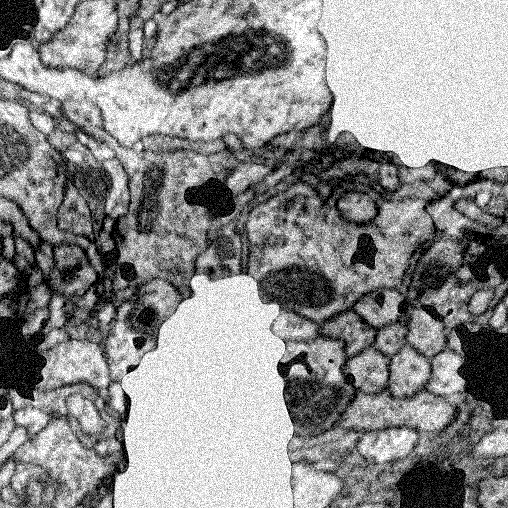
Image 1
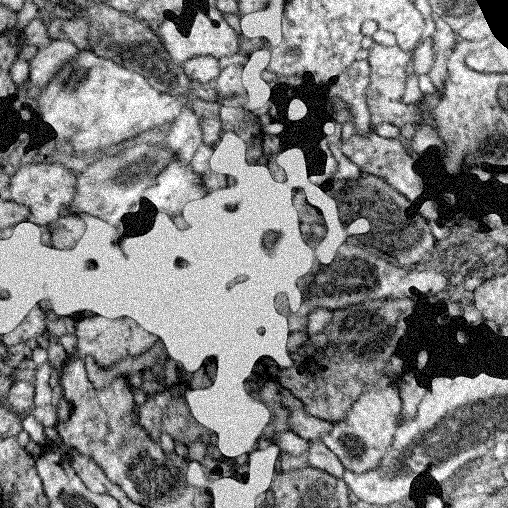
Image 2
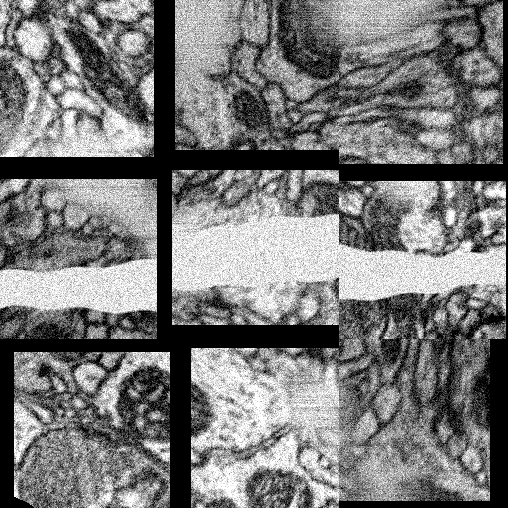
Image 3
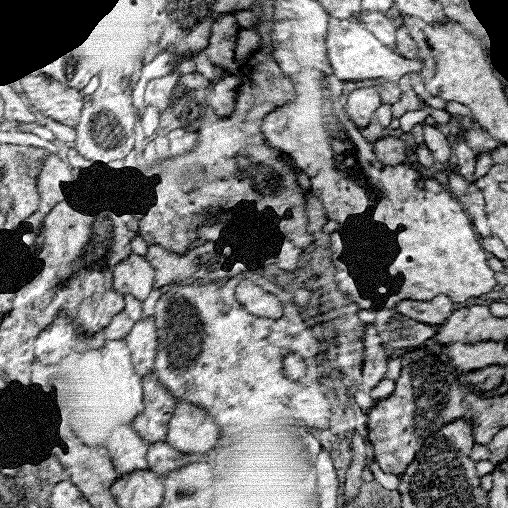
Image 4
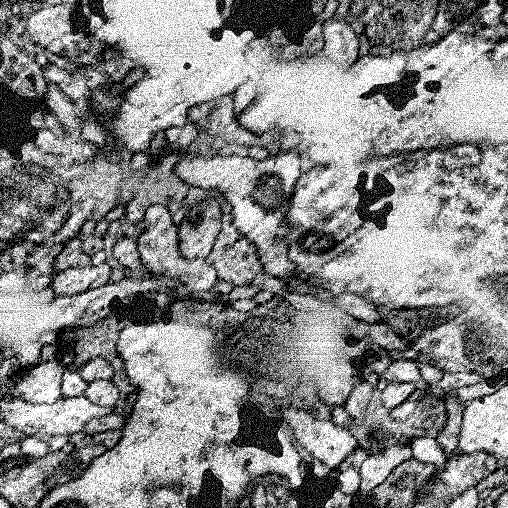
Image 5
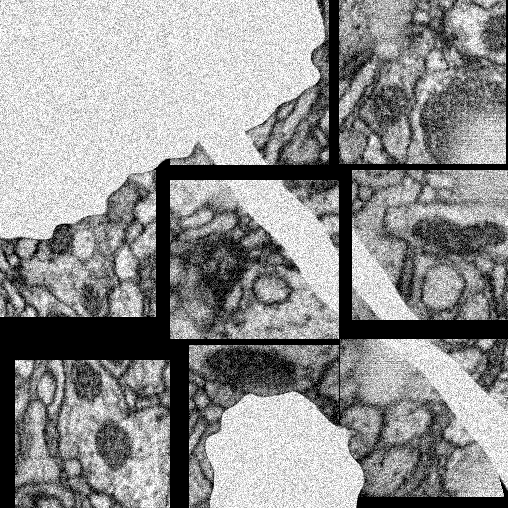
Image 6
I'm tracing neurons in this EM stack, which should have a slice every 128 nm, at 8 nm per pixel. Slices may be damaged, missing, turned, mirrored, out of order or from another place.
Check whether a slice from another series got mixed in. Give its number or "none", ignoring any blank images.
5

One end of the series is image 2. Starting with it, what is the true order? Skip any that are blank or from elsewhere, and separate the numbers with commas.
2, 3, 6, 1, 4

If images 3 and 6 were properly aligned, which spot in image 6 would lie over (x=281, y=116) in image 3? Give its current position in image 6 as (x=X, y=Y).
(x=232, y=392)

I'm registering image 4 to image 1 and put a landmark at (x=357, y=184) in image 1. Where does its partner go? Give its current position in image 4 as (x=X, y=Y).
(x=311, y=353)

